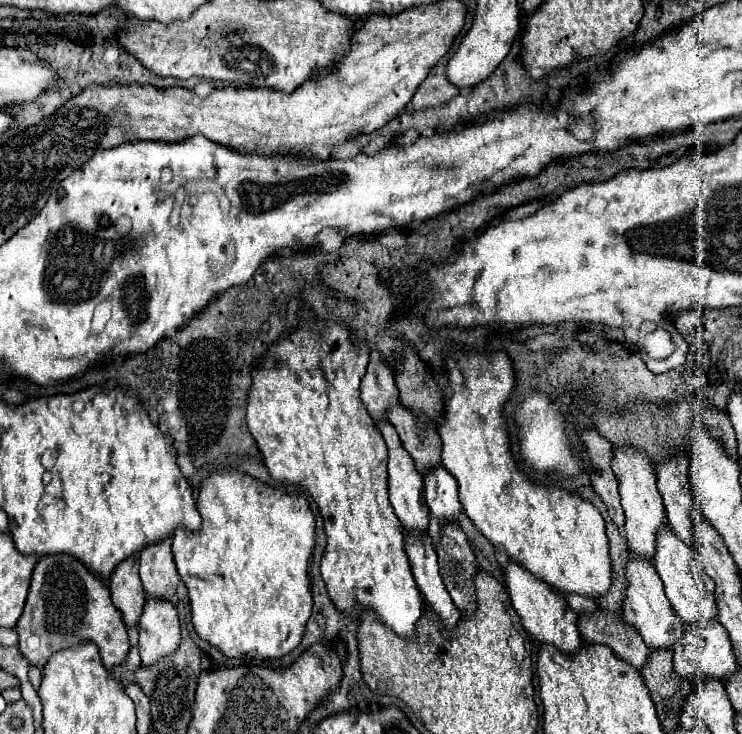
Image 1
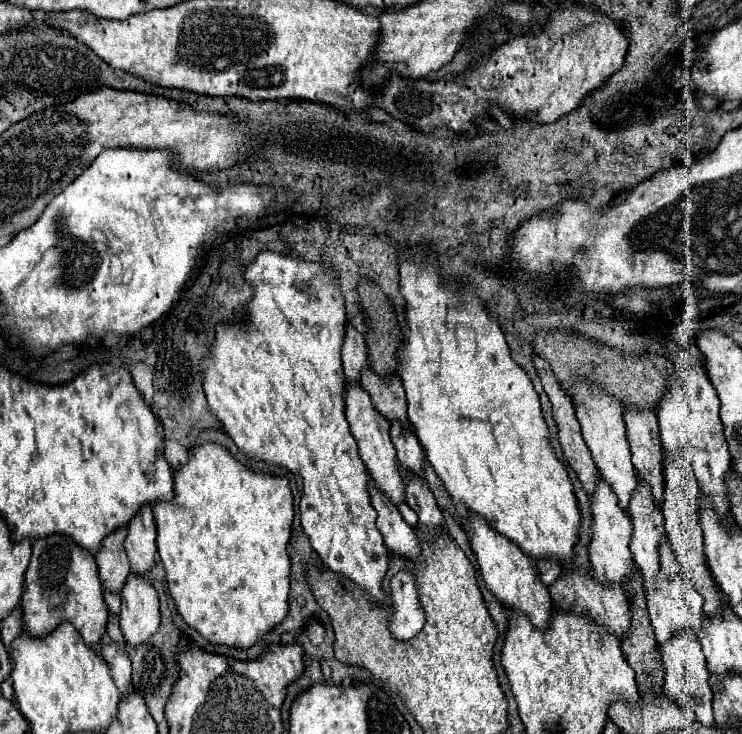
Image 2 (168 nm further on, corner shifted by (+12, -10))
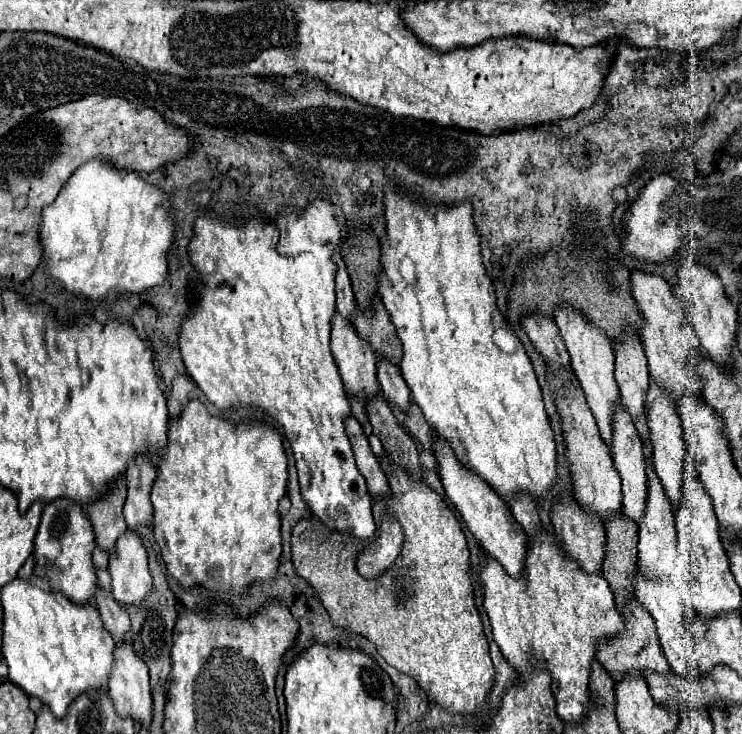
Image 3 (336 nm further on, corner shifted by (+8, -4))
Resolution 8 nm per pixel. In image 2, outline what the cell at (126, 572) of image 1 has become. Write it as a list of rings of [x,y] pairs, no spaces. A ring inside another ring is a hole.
[[[118,528],[118,532],[112,532],[108,538],[104,538],[102,550],[94,556],[104,590],[114,594],[120,594],[130,576],[130,564],[124,552],[124,540],[126,540],[126,528]]]

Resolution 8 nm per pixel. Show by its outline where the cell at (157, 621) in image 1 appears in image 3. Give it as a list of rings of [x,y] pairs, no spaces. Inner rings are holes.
[[[126,530],[108,558],[108,572],[112,576],[112,592],[116,602],[124,606],[140,606],[152,588],[148,572],[148,556],[136,532]]]

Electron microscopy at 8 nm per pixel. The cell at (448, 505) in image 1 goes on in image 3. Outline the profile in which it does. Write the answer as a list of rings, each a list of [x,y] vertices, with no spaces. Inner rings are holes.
[[[378,358],[378,364],[376,364],[376,376],[378,376],[378,382],[382,386],[382,392],[384,392],[384,398],[394,404],[394,408],[398,410],[406,410],[408,408],[408,402],[410,402],[410,390],[398,370],[396,364],[392,364],[388,358]]]

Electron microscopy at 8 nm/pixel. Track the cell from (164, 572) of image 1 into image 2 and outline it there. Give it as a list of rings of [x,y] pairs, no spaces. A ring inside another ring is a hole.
[[[144,506],[128,524],[128,538],[124,542],[130,570],[136,576],[148,576],[152,566],[156,564],[158,548],[156,548],[156,524],[152,506]]]

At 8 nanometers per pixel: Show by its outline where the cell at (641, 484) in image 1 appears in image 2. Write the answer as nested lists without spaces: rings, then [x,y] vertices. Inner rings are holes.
[[[578,380],[574,384],[572,396],[574,396],[574,404],[576,404],[578,422],[582,424],[582,436],[584,436],[586,446],[592,452],[592,460],[594,460],[600,476],[612,486],[620,508],[624,512],[628,512],[630,496],[638,486],[638,478],[636,478],[636,472],[632,468],[632,462],[630,462],[630,448],[628,448],[628,440],[626,440],[626,424],[622,418],[624,410],[612,396],[596,390],[596,386],[586,384],[584,380]]]

